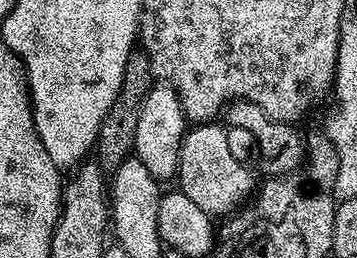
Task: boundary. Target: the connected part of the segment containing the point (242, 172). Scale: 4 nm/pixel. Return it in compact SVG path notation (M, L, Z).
M212 121L186 129L177 161L175 182L194 204L203 208L203 212L210 216L225 216L234 208L240 207L248 199L245 197L249 193L249 197L254 193L255 182L253 186L252 172L233 155L233 150L229 147L230 131L224 125L217 125L216 121Z

